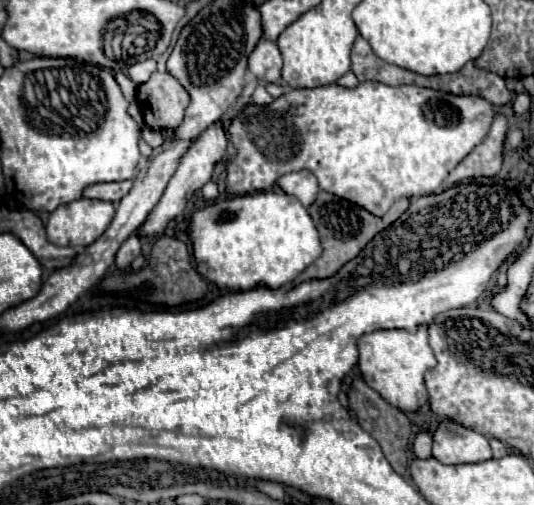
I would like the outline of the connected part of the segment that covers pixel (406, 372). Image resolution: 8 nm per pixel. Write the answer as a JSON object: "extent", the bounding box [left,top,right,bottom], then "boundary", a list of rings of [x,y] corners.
{"extent":[357,326,437,412],"boundary":[[[419,326],[417,332],[407,330],[377,330],[363,334],[357,340],[359,370],[369,388],[379,392],[389,404],[405,412],[415,412],[427,404],[427,388],[423,374],[431,370],[437,360],[427,342],[427,326]]]}

